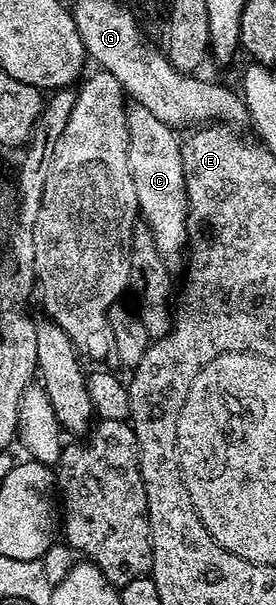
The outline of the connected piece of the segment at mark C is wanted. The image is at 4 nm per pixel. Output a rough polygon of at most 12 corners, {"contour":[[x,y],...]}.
{"contour":[[133,104],[138,210],[172,261],[189,244],[177,132]]}

